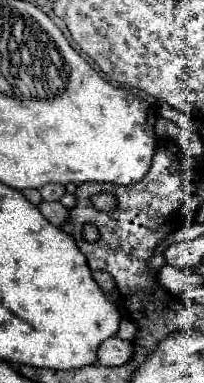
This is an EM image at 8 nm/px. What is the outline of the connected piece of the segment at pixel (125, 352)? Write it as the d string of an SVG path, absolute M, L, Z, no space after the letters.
M111 337L107 341L101 343L99 347L99 365L107 365L107 367L115 367L115 365L123 365L133 357L133 345L131 341L123 341L119 337Z

